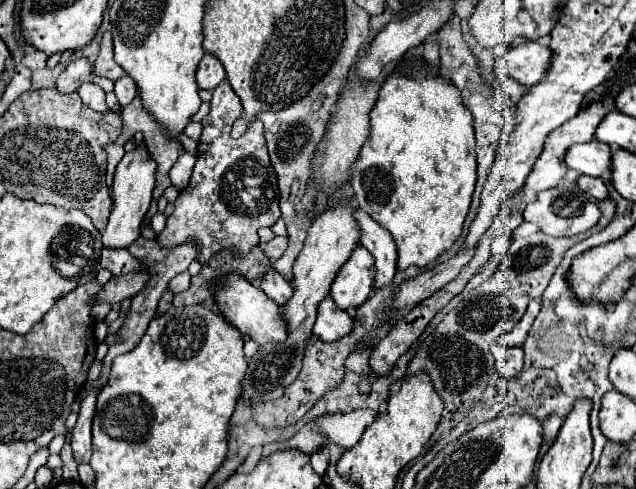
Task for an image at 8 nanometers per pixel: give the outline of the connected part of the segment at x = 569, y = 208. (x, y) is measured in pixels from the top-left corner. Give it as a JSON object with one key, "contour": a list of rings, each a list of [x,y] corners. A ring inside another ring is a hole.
{"contour":[[[557,185],[545,191],[537,193],[537,199],[533,203],[529,203],[523,211],[523,221],[535,223],[539,227],[539,231],[543,231],[545,235],[553,235],[553,237],[573,237],[579,235],[591,227],[597,225],[601,217],[601,211],[597,207],[597,203],[593,199],[589,199],[589,195],[585,195],[585,191],[581,191],[577,185]]]}

